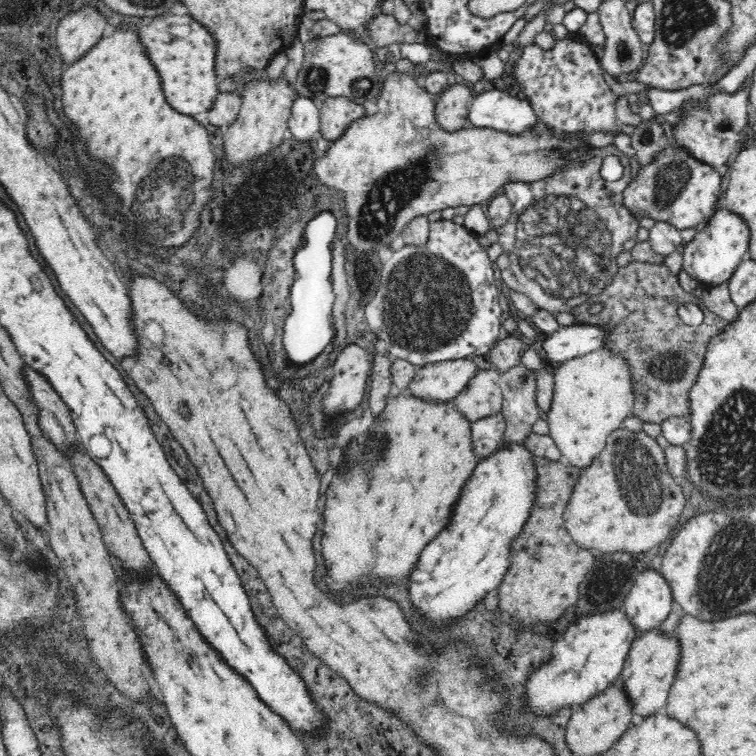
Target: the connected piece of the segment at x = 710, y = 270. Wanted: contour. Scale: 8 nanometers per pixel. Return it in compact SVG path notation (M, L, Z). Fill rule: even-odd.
M718 209L709 218L707 225L681 249L683 270L692 279L714 286L728 283L738 265L747 258L750 240L748 225L728 209Z

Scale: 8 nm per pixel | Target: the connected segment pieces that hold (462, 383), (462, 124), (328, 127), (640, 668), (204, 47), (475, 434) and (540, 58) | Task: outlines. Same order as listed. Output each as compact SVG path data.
M470 357L427 364L419 367L408 389L416 397L445 403L458 396L478 371Z
M453 81L435 100L434 113L436 120L446 131L468 129L468 110L472 100L470 89Z
M346 97L327 98L319 111L319 132L329 142L338 140L350 124L366 116L363 104L356 104Z
M658 628L642 631L630 646L626 662L623 664L620 677L616 680L618 687L626 691L632 703L632 716L637 720L655 715L665 714L668 706L668 694L676 680L678 664L682 658L680 641L676 637L662 633Z
M158 15L150 24L139 28L138 37L160 73L166 101L180 113L195 116L212 108L218 96L216 75L216 40L192 15Z
M498 412L498 414L471 423L472 445L474 445L474 453L478 460L485 459L498 450L504 434L504 426L506 426L504 419L503 414Z
M574 32L564 39L556 39L555 46L549 50L543 50L534 43L526 45L517 49L512 58L512 74L516 77L526 100L532 105L539 122L562 133L584 131L586 134L592 134L609 131L614 138L612 144L618 147L620 152L634 156L631 138L621 133L616 126L616 98L604 81L598 59L584 37Z

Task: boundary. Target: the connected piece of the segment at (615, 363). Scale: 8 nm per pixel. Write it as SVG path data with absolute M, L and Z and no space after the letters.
M602 347L584 356L579 356L557 366L553 372L554 392L548 414L549 435L556 448L562 453L562 461L574 467L585 469L604 450L607 439L623 420L633 414L634 391L632 391L632 371L624 353L614 353Z

